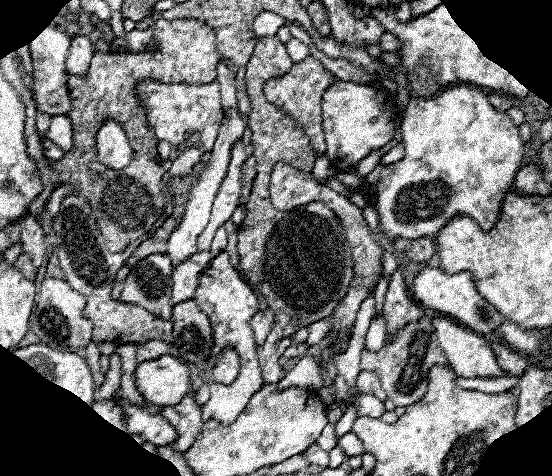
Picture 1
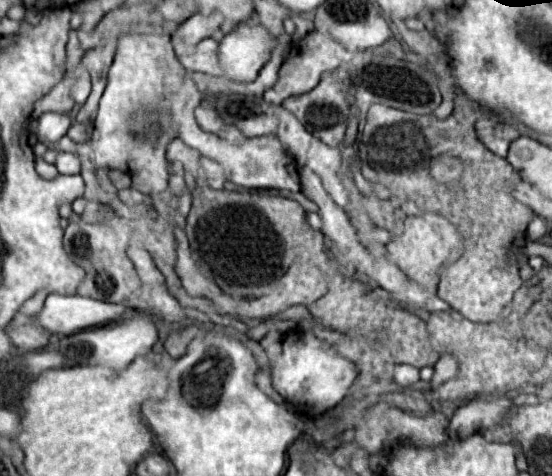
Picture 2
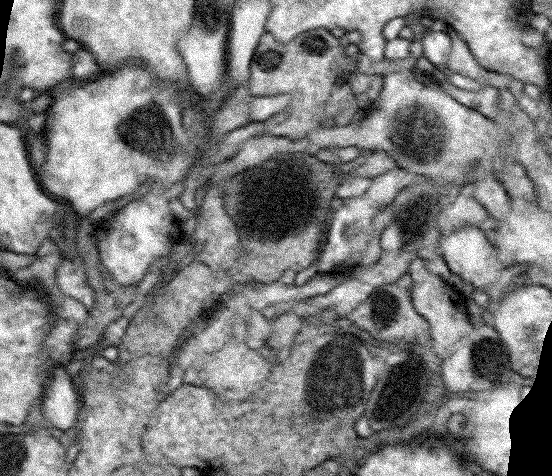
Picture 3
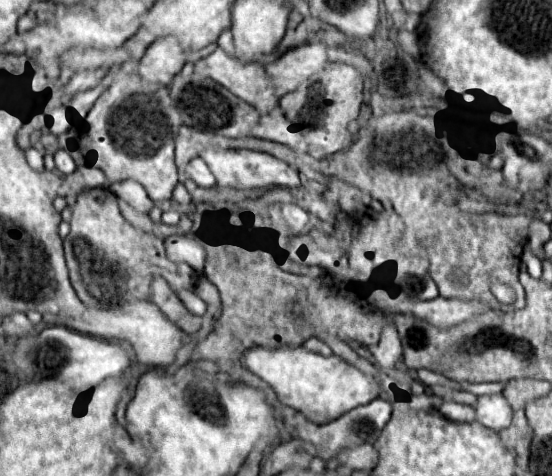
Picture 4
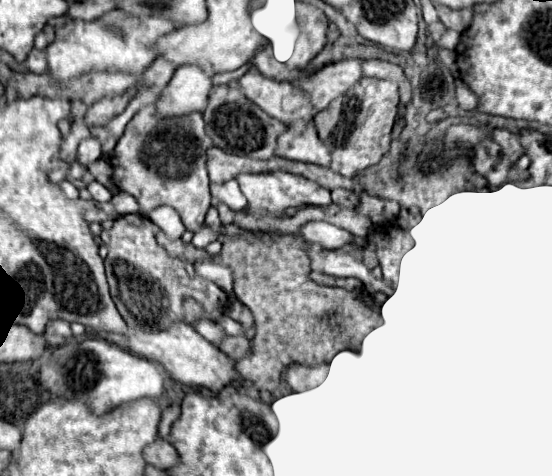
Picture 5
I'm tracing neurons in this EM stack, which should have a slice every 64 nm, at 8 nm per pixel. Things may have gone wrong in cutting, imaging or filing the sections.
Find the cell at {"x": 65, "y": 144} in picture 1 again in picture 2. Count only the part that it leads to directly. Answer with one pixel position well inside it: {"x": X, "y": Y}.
{"x": 495, "y": 145}

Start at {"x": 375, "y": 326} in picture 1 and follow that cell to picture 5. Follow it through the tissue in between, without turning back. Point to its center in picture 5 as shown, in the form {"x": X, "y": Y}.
{"x": 213, "y": 332}

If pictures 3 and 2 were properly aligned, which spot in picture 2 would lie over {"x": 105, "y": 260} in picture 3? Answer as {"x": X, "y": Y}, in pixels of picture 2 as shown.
{"x": 335, "y": 400}

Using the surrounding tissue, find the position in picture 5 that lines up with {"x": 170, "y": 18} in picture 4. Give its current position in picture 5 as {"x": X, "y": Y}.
{"x": 201, "y": 39}

